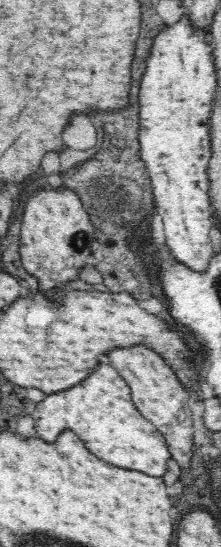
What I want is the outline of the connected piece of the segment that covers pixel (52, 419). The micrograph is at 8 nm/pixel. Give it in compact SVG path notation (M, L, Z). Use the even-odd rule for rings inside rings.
M99 363L85 381L67 391L45 395L36 403L31 416L35 420L37 436L54 442L59 432L71 430L91 453L108 464L151 477L162 477L168 469L167 459L172 455L163 434L139 414L130 389L111 365Z

